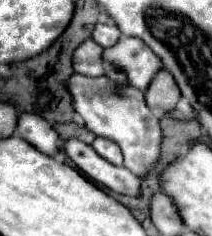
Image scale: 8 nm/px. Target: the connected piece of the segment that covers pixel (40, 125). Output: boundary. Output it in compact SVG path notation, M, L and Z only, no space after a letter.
M21 113L17 121L17 133L47 155L59 153L57 131L37 113Z

